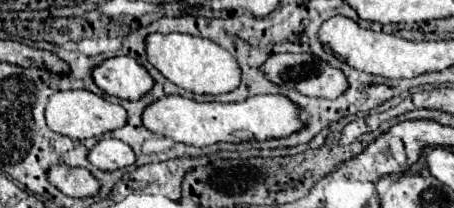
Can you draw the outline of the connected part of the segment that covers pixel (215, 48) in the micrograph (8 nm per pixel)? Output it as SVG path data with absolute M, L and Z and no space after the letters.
M171 32L171 34L149 34L145 38L147 60L173 84L185 88L193 94L223 94L237 88L241 82L241 70L237 60L219 44L207 38L197 38L191 34Z

